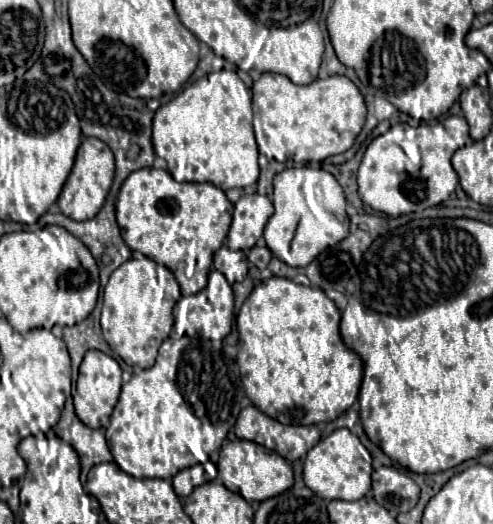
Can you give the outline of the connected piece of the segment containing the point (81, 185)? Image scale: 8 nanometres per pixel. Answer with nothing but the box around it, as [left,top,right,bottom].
[58,138,114,220]

